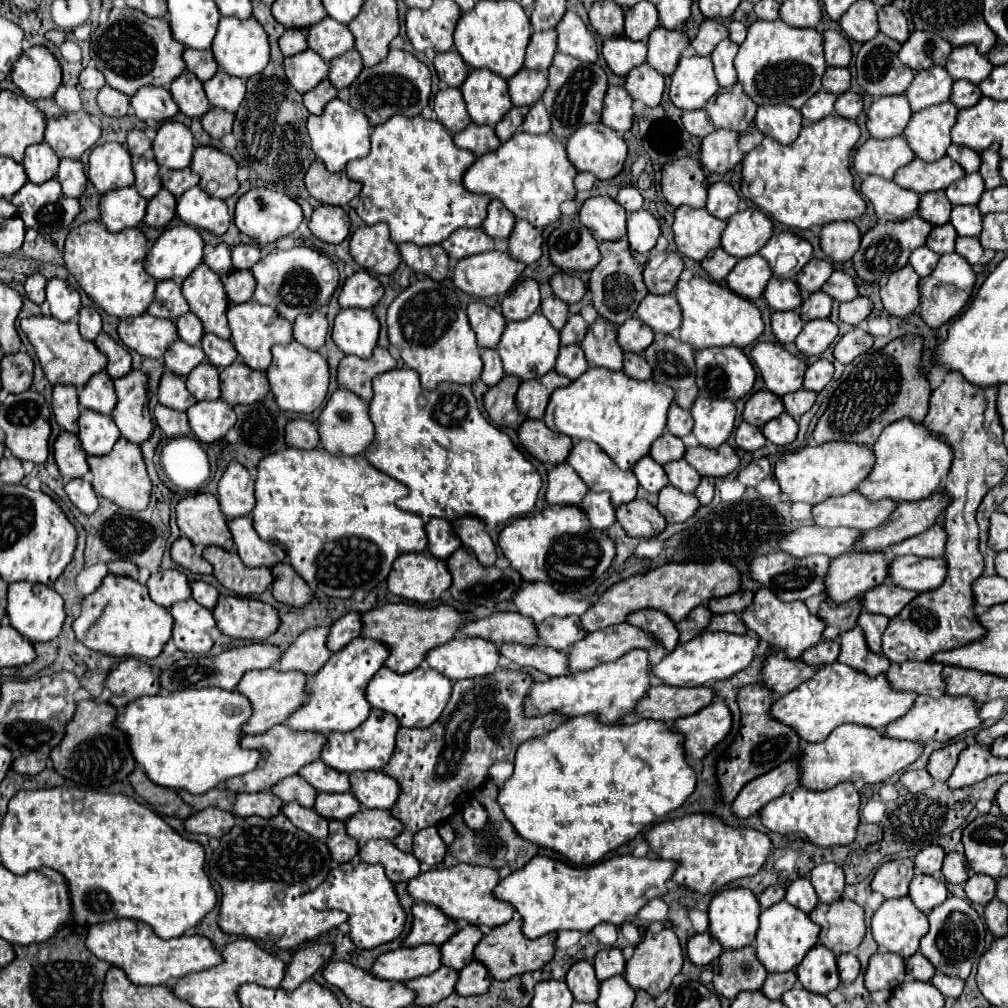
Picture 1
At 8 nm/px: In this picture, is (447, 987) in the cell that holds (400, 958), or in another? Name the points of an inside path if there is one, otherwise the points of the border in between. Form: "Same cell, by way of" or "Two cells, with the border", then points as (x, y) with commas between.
Two cells, with the border (405, 984), (407, 981), (431, 975), (431, 973), (434, 973), (442, 966)

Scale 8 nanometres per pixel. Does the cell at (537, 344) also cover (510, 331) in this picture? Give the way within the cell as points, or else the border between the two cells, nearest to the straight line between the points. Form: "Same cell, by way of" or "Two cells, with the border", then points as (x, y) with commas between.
Same cell, by way of (535, 348), (529, 335)

